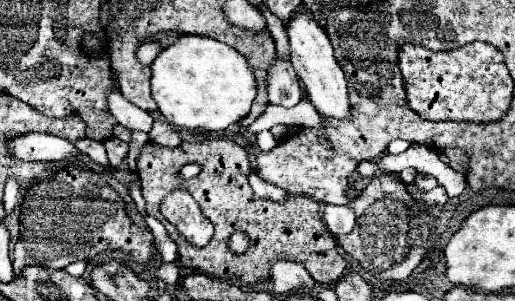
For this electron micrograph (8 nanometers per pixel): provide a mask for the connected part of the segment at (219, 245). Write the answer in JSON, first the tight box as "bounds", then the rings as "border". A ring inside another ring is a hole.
{"bounds":[137,142,345,284],"border":[[[147,142],[137,160],[137,176],[147,202],[147,214],[155,216],[165,226],[171,240],[179,246],[179,260],[185,266],[211,278],[255,284],[259,280],[267,280],[267,268],[271,268],[275,260],[293,260],[303,264],[317,284],[337,282],[345,272],[345,260],[339,254],[333,234],[325,226],[321,204],[309,196],[289,196],[283,204],[257,198],[247,182],[249,170],[251,164],[247,152],[235,142],[181,142],[177,148]],[[189,162],[199,162],[203,172],[193,180],[179,180],[179,170]],[[179,186],[187,188],[215,228],[213,238],[205,248],[189,244],[159,212],[163,196]],[[233,232],[245,232],[249,238],[249,248],[243,254],[235,254],[227,246]]]}

